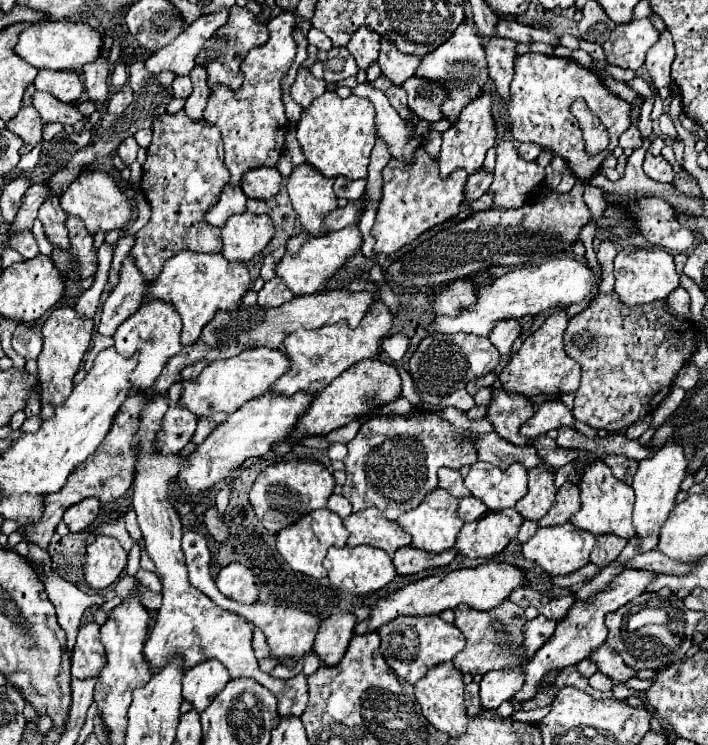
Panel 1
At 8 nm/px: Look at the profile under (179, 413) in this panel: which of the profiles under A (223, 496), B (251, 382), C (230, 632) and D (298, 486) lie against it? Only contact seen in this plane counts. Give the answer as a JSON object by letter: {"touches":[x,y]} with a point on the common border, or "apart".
{"A":"apart","B":{"touches":[181,404]},"C":{"touches":[162,428]},"D":"apart"}

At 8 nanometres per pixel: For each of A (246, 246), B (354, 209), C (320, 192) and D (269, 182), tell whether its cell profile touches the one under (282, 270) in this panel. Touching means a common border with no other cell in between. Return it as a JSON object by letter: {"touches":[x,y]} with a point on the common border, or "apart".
{"A":"apart","B":{"touches":[343,228]},"C":{"touches":[320,235]},"D":"apart"}

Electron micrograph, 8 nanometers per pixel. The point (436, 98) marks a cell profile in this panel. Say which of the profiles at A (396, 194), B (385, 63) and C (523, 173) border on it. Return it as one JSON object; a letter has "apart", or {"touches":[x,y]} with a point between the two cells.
{"A":"apart","B":{"touches":[405,80]},"C":"apart"}

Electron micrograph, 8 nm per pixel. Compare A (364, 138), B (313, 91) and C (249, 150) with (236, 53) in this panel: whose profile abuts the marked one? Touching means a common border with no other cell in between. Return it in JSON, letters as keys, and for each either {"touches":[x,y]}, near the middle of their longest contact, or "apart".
{"A":"apart","B":"apart","C":{"touches":[241,64]}}

